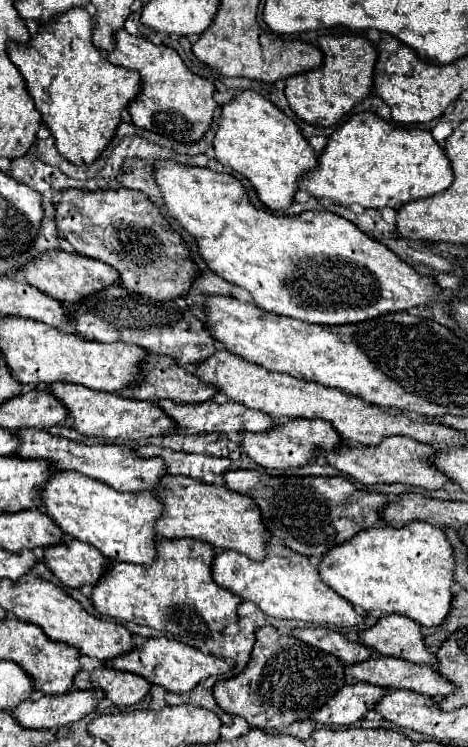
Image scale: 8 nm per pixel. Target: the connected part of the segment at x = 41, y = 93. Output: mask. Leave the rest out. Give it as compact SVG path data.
M76 7L48 21L28 45L10 43L10 61L20 69L26 89L42 113L44 125L52 131L60 155L74 165L90 165L112 141L122 111L142 89L140 75L112 65L92 45L96 21L86 9Z

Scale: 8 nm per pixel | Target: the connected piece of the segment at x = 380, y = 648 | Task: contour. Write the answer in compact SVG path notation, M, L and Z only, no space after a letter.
M404 615L382 617L378 625L360 633L360 641L382 655L420 665L438 665L436 655L424 645L422 625Z

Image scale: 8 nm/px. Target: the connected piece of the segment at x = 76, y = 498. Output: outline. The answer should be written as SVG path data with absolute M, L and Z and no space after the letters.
M58 471L48 479L42 499L48 515L66 535L94 545L110 561L150 565L156 559L154 525L164 507L154 493L118 493L110 485L76 471Z

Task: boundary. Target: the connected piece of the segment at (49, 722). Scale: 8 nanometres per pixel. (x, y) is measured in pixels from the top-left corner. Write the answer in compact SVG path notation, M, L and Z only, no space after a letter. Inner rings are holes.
M102 689L44 695L36 701L20 703L20 707L16 707L14 711L14 717L22 727L28 729L54 729L90 715L98 707L102 697Z

